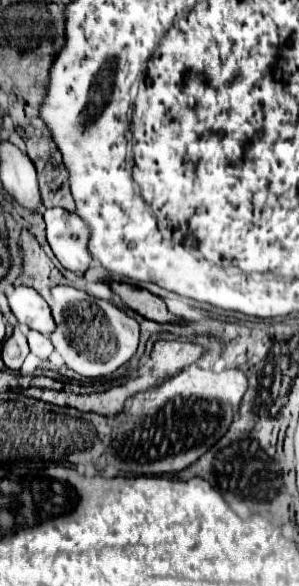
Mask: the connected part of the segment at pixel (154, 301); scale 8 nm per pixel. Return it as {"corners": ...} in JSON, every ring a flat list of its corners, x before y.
{"corners":[[109,281,109,287,115,295,121,297,121,301,133,309,135,313,139,313,141,317,145,319,151,319,151,321,157,321,157,323,181,323,179,317,171,315,165,307,165,301,151,295,149,291,145,289,139,289,139,287,133,287,133,285,125,285,125,283,117,283,117,281]]}

